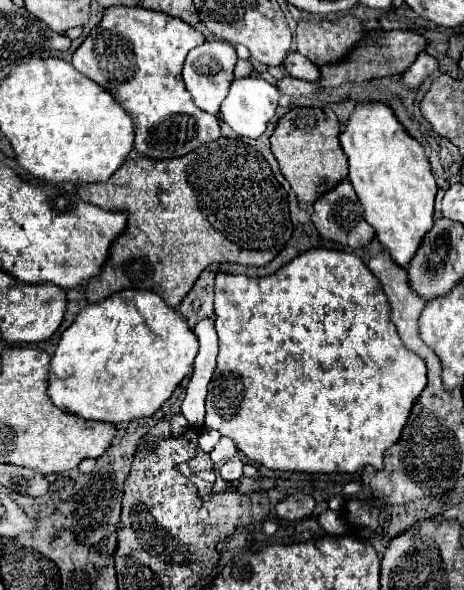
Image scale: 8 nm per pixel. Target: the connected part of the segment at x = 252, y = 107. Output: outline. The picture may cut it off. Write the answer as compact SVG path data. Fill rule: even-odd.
M241 77L235 79L231 83L229 95L225 97L225 101L221 103L219 109L219 119L225 121L235 133L239 133L241 137L251 137L257 139L259 135L263 135L267 121L275 115L277 109L277 99L279 99L279 91L275 85L267 83L261 77Z

